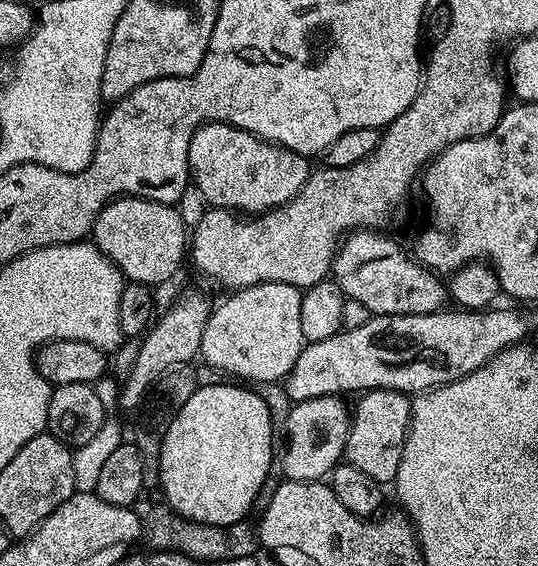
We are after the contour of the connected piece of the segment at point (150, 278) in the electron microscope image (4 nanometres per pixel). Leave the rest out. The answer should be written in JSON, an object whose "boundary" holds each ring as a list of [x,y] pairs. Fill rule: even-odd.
{"boundary":[[[138,196],[114,198],[105,205],[93,223],[92,243],[108,256],[124,276],[134,284],[158,286],[181,268],[187,256],[187,224],[171,204],[160,204]]]}

